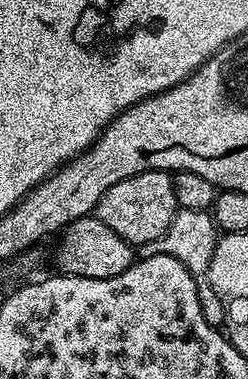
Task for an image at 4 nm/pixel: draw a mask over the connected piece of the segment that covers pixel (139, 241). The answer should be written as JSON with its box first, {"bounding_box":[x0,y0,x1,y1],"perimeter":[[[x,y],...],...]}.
{"bounding_box":[96,171,178,248],"perimeter":[[[145,171],[136,177],[116,181],[112,189],[104,192],[96,208],[96,217],[104,225],[108,225],[112,233],[124,237],[126,243],[139,248],[146,242],[160,238],[172,224],[178,210],[171,172]]]}

